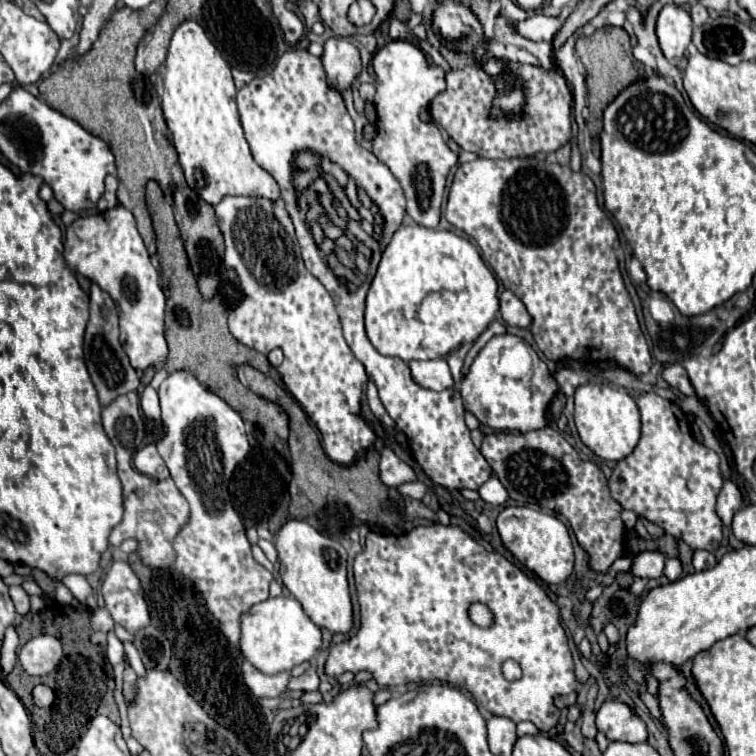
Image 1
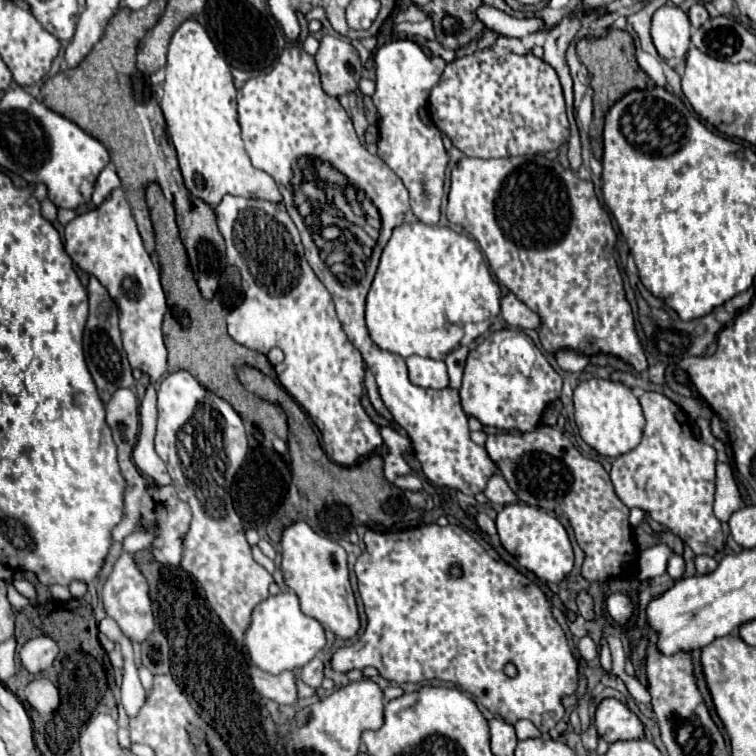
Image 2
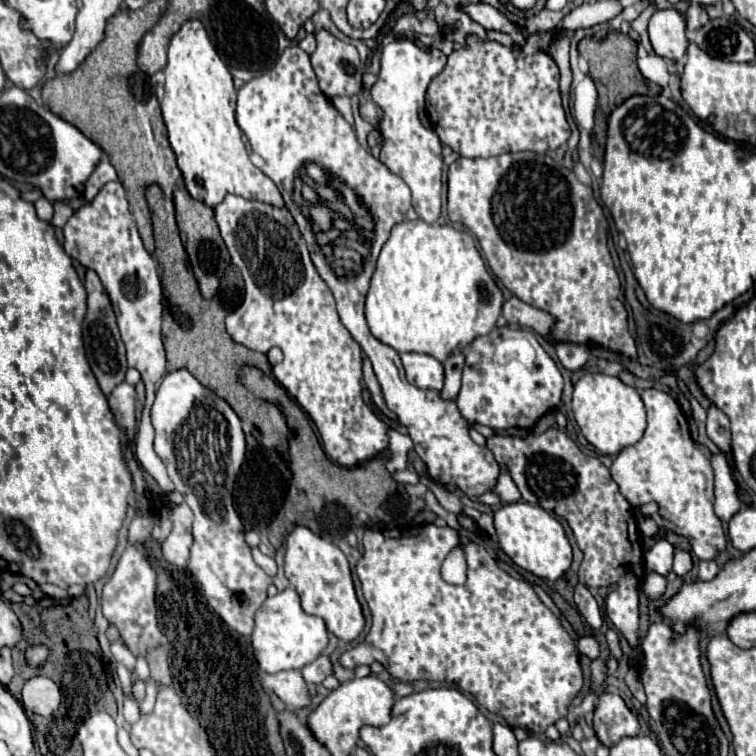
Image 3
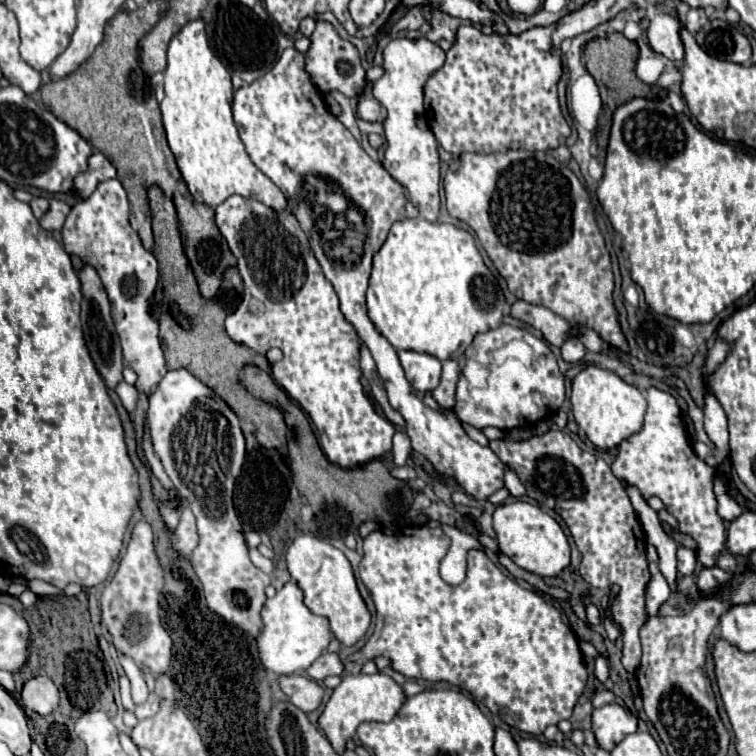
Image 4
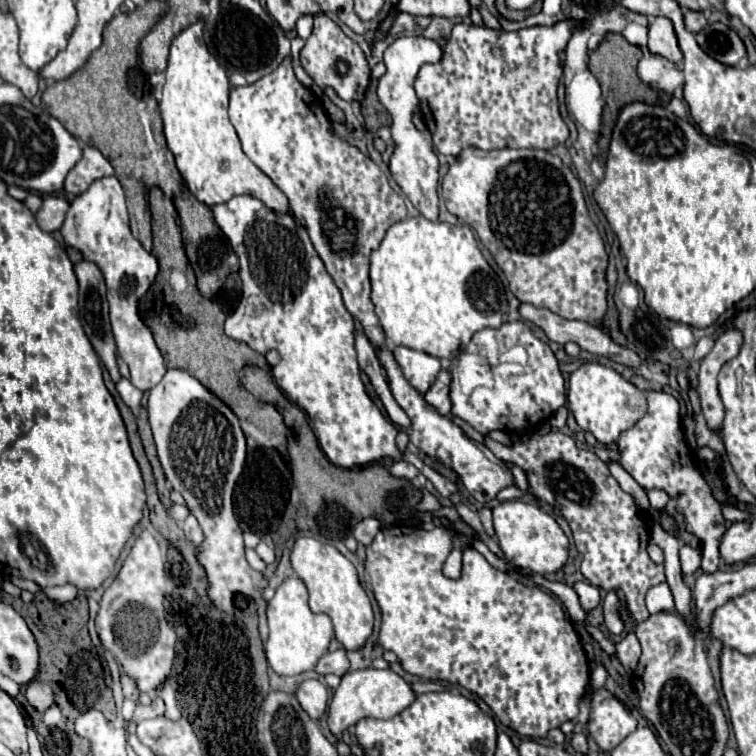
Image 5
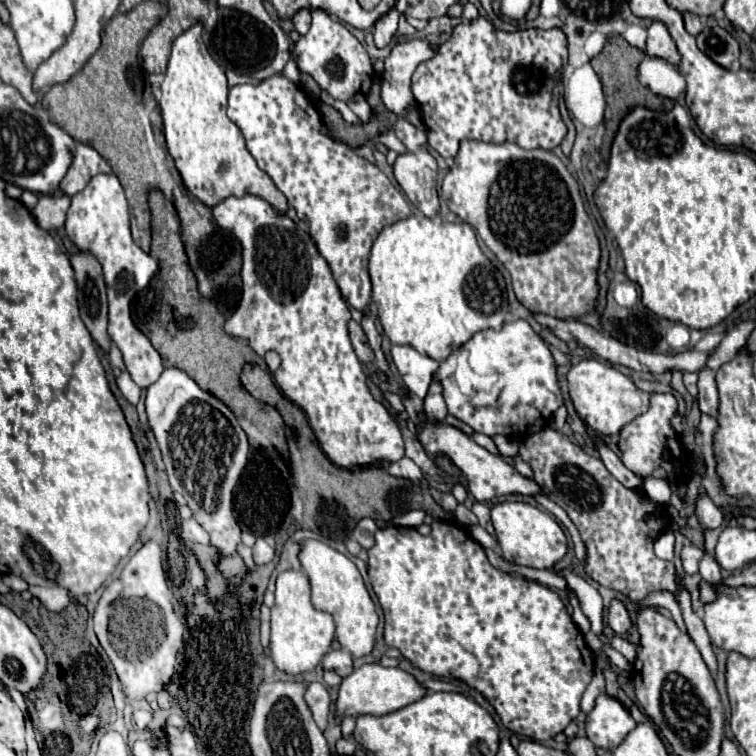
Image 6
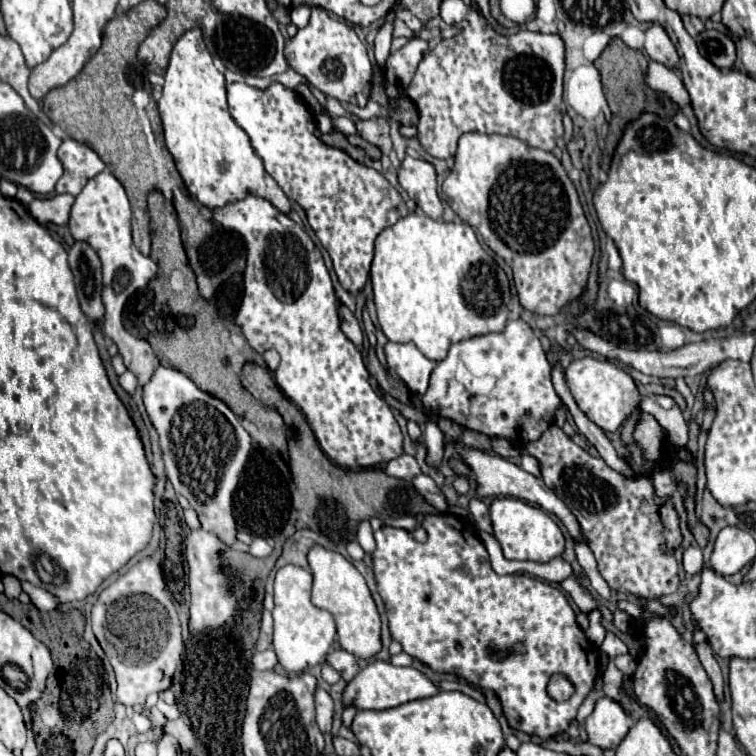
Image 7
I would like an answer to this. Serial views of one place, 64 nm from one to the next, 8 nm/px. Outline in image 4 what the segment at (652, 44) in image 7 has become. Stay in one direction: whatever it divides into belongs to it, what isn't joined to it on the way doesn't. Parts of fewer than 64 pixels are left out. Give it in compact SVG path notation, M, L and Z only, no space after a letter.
M656 14L648 26L648 42L650 48L668 60L684 58L684 42L680 36L682 24L674 14Z

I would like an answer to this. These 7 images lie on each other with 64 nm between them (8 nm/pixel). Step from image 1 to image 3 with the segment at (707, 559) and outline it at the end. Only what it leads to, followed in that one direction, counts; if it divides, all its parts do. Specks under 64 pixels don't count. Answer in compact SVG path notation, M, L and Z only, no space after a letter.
M700 560L700 566L698 566L700 580L712 580L716 572L718 572L718 564L714 560Z

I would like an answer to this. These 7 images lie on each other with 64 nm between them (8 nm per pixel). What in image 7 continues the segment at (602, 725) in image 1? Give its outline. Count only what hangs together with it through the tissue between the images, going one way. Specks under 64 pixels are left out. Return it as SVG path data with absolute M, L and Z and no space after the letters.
M602 696L596 702L594 712L584 720L584 728L588 734L588 742L606 748L616 748L628 730L634 726L632 718L624 712L624 708L608 696Z

